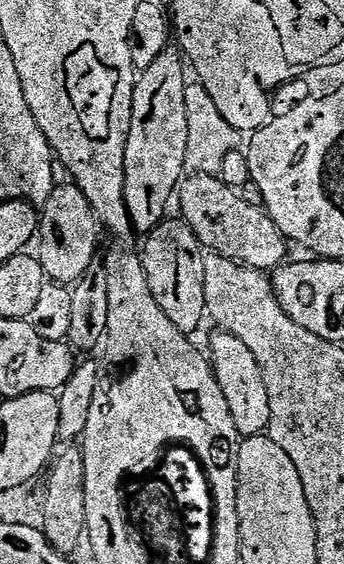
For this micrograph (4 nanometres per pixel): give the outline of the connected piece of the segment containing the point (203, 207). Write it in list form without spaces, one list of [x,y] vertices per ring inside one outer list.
[[[188,176],[177,186],[174,202],[180,205],[180,214],[184,217],[186,225],[192,229],[192,234],[208,250],[213,250],[216,254],[221,254],[221,259],[229,263],[235,263],[256,270],[271,272],[285,261],[284,246],[285,239],[282,237],[272,219],[268,217],[263,209],[251,206],[244,198],[239,198],[230,187],[224,182],[219,182],[212,176]]]

